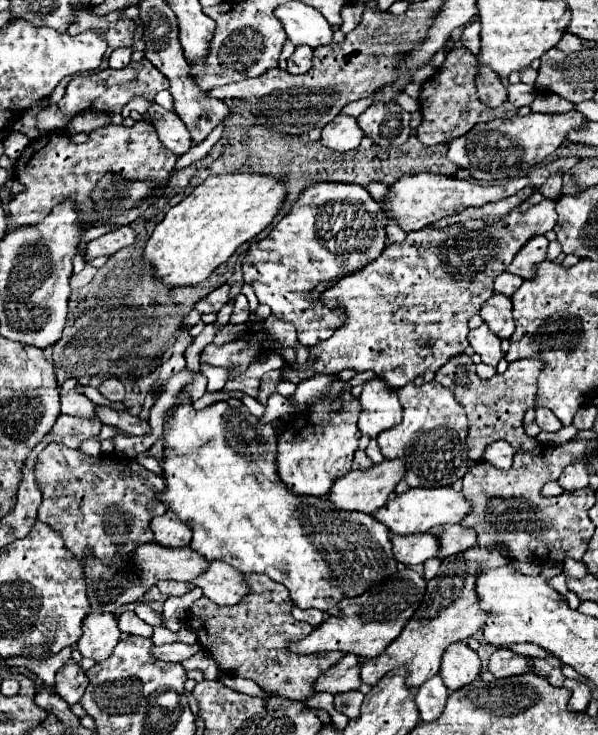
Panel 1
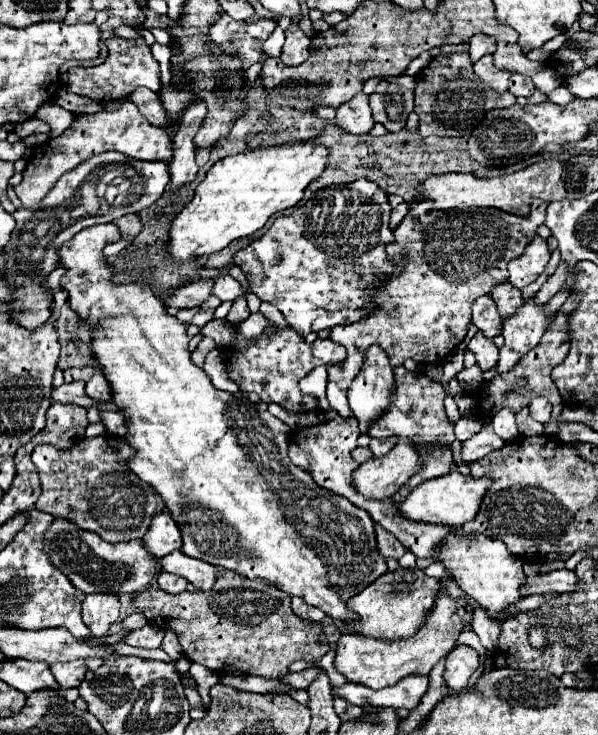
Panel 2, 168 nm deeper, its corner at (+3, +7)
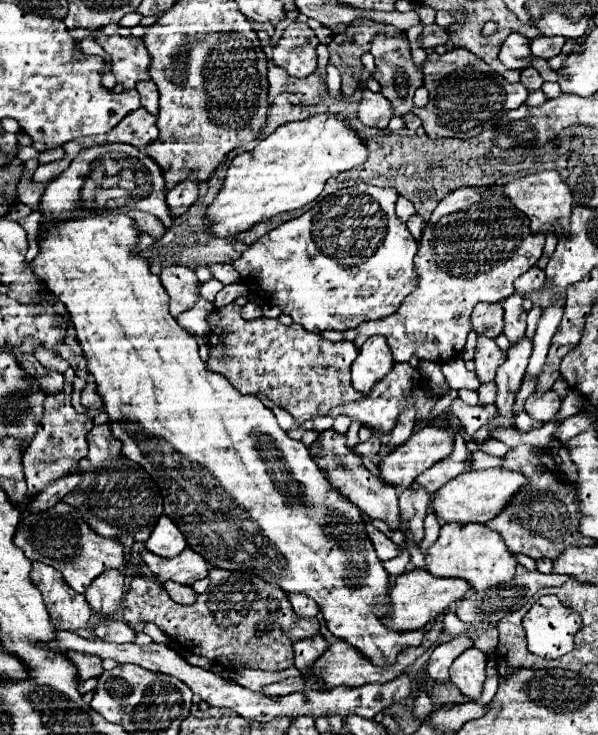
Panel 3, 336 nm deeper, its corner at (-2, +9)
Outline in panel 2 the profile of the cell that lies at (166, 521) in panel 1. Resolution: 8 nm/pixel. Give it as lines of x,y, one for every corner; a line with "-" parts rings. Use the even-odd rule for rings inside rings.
161,512
153,518
147,534
143,536
143,544
155,558
163,558
169,552
181,548
181,534
169,512

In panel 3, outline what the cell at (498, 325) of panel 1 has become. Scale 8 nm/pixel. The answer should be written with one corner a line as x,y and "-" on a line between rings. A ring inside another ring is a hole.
476,304
474,312
472,312
472,326
476,330
476,334
488,336
488,338
496,338
502,334
502,306
500,304

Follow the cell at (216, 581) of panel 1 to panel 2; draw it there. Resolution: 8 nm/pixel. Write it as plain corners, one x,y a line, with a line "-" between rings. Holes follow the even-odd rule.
181,550
167,554
165,558
159,560
159,564
165,572
185,578
197,590
207,590
207,588
211,588
211,584
215,584
215,566
211,566
203,560
197,560
197,558
189,558

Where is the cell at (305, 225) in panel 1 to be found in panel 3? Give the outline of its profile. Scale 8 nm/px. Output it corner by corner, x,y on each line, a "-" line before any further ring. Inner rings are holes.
370,186
370,194
326,196
302,216
288,220
264,234
238,260
234,260
232,266
242,274
240,278
252,294
260,296
270,306
278,306
308,332
342,332
356,328
366,320
386,318
394,314
402,300
418,286
412,262
418,246
406,224
396,218
396,198
398,192
394,188
378,186

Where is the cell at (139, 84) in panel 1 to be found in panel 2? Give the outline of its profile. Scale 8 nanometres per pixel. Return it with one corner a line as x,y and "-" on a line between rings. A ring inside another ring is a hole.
107,38
105,40
109,56
103,64
93,66
93,68
71,68
67,72
67,86
71,92
81,94
81,96
89,96
91,100
97,102
109,102
109,100
119,100
123,96
129,96
135,88
139,86
147,86
153,92
159,92
161,80
159,80
159,62
153,58
151,48
147,46
147,42
143,38
135,38
135,40
125,40
125,38

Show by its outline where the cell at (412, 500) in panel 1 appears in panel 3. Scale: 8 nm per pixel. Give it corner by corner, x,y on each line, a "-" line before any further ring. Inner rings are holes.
488,468
488,470
470,470
456,478
452,478
448,484
444,484
440,490
436,490
436,498
430,502
432,512
440,522
456,522
456,524
470,524
478,522
484,524
490,518
494,518
512,498
512,494
526,484
526,478
520,472
504,470
504,468

